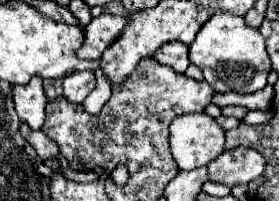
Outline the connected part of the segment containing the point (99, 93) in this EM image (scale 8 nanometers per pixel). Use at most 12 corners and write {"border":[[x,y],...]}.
{"border":[[101,67],[97,87],[83,101],[85,111],[97,115],[111,95],[111,83]]}

